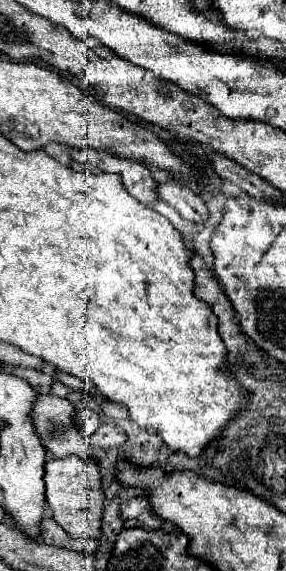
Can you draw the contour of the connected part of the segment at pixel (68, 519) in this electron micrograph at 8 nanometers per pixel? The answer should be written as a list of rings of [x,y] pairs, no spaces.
[[[70,455],[64,459],[50,459],[44,465],[44,483],[46,483],[46,501],[52,509],[52,519],[76,539],[96,539],[100,537],[102,521],[102,503],[104,491],[100,487],[102,475],[100,467],[92,459]]]

